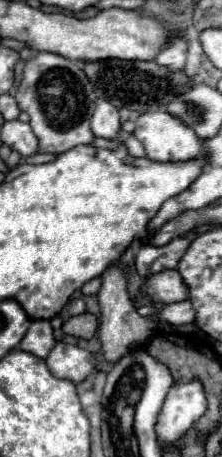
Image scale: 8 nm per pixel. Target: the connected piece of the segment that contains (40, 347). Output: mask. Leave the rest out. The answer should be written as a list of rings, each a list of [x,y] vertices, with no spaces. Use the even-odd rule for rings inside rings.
[[[31,321],[31,327],[27,331],[27,335],[23,337],[19,349],[25,353],[31,353],[39,359],[45,359],[49,355],[49,351],[55,345],[55,337],[53,337],[53,327],[49,321]]]

